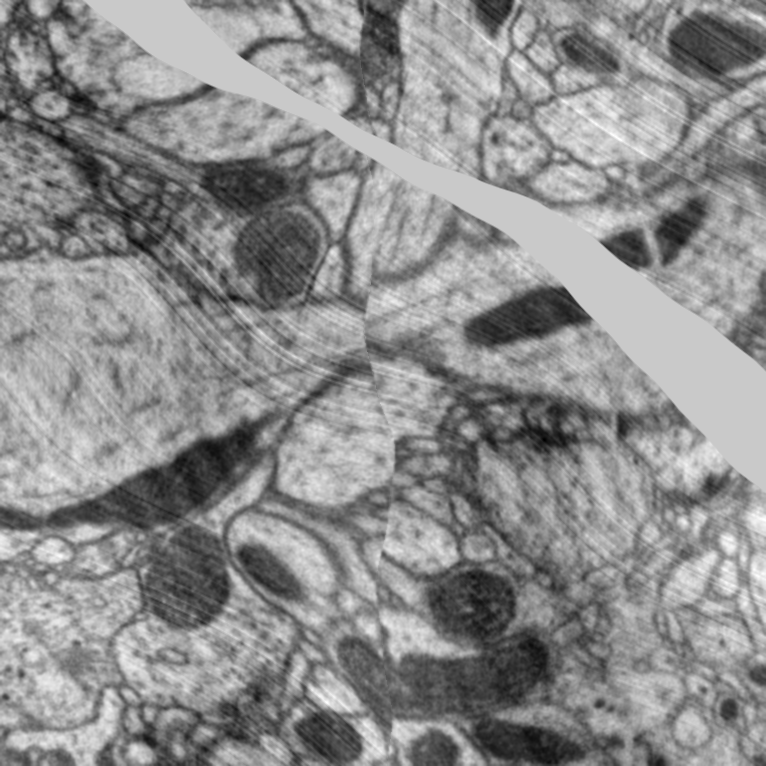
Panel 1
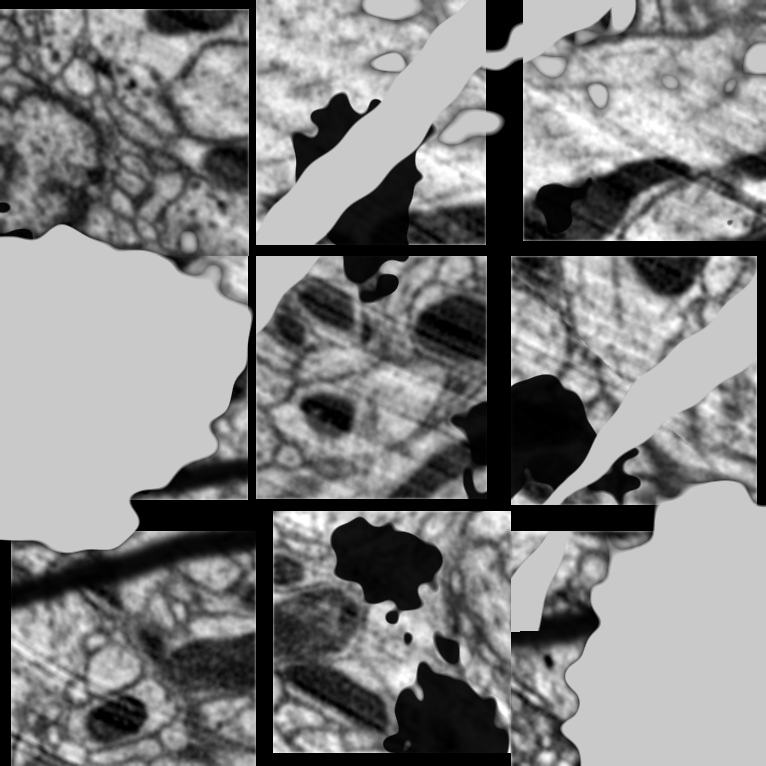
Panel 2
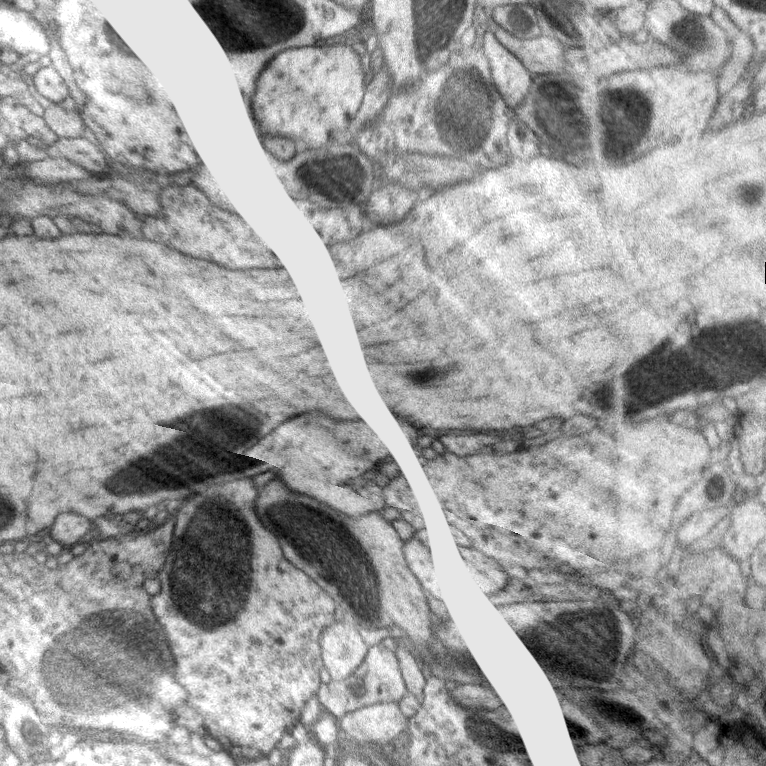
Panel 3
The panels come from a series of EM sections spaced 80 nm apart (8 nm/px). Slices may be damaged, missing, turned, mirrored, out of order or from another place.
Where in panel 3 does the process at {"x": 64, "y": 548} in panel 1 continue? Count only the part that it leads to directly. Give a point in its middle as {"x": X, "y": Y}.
{"x": 69, "y": 528}

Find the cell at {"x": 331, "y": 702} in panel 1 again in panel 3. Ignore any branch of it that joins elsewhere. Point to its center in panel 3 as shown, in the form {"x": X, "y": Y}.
{"x": 341, "y": 652}

